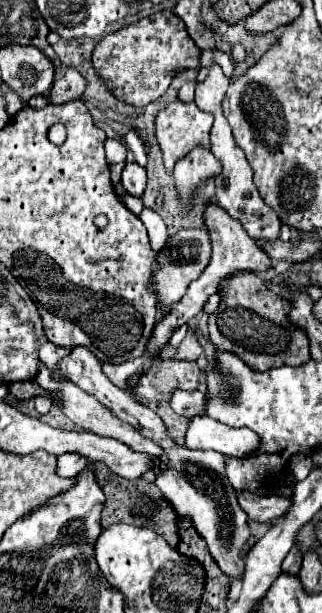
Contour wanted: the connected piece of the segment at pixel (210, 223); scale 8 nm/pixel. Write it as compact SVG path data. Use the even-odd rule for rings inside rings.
M210 202L204 208L204 226L208 228L208 234L210 234L210 240L212 240L212 258L210 258L210 264L204 268L204 272L200 274L200 278L188 286L188 290L180 298L180 302L176 302L176 306L172 306L170 312L160 322L156 322L154 330L152 330L152 338L148 340L148 350L146 350L152 358L158 358L162 346L168 344L170 336L174 334L174 330L178 330L182 324L188 324L190 318L194 318L202 310L202 306L206 304L208 296L212 296L212 294L218 292L218 286L220 286L220 282L222 282L224 276L230 276L230 274L234 274L238 270L250 270L250 272L260 274L260 272L272 268L272 262L264 254L264 250L248 236L248 232L240 226L240 222L236 222L232 216L228 216L228 212L224 208L220 208L218 204Z

